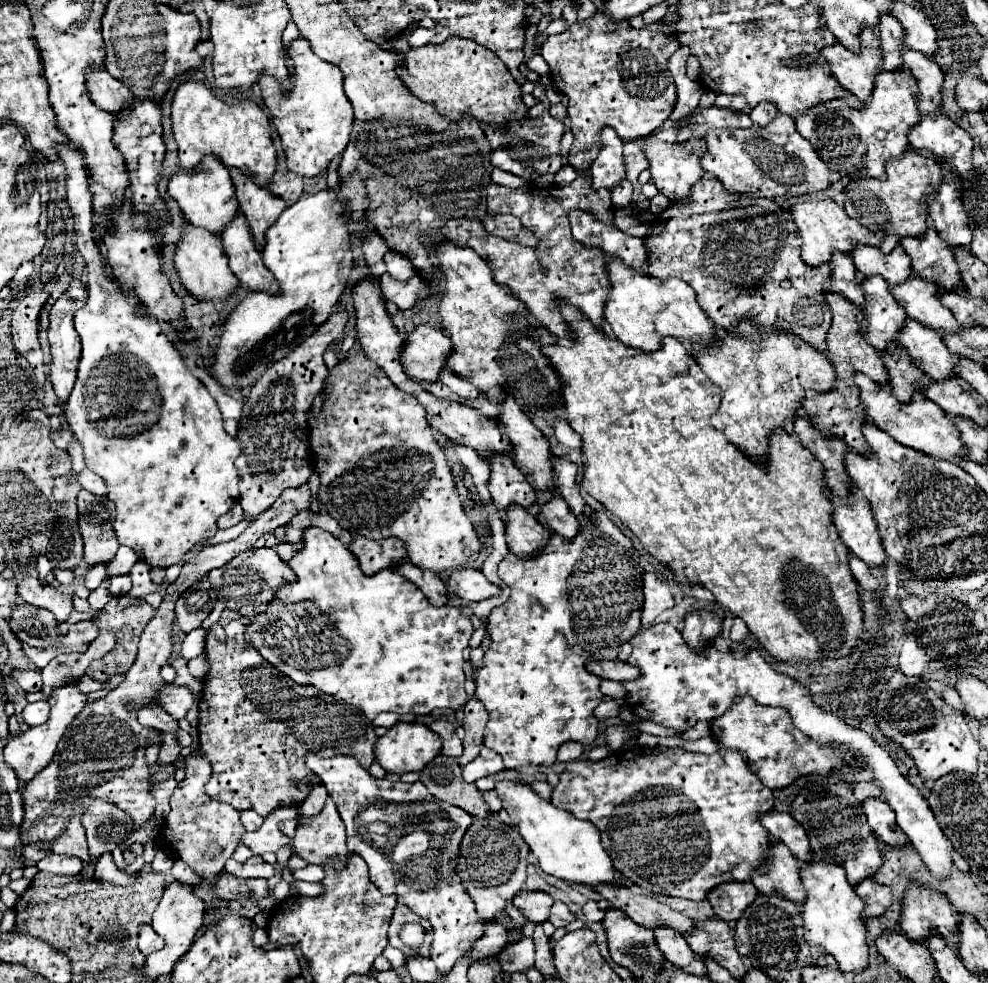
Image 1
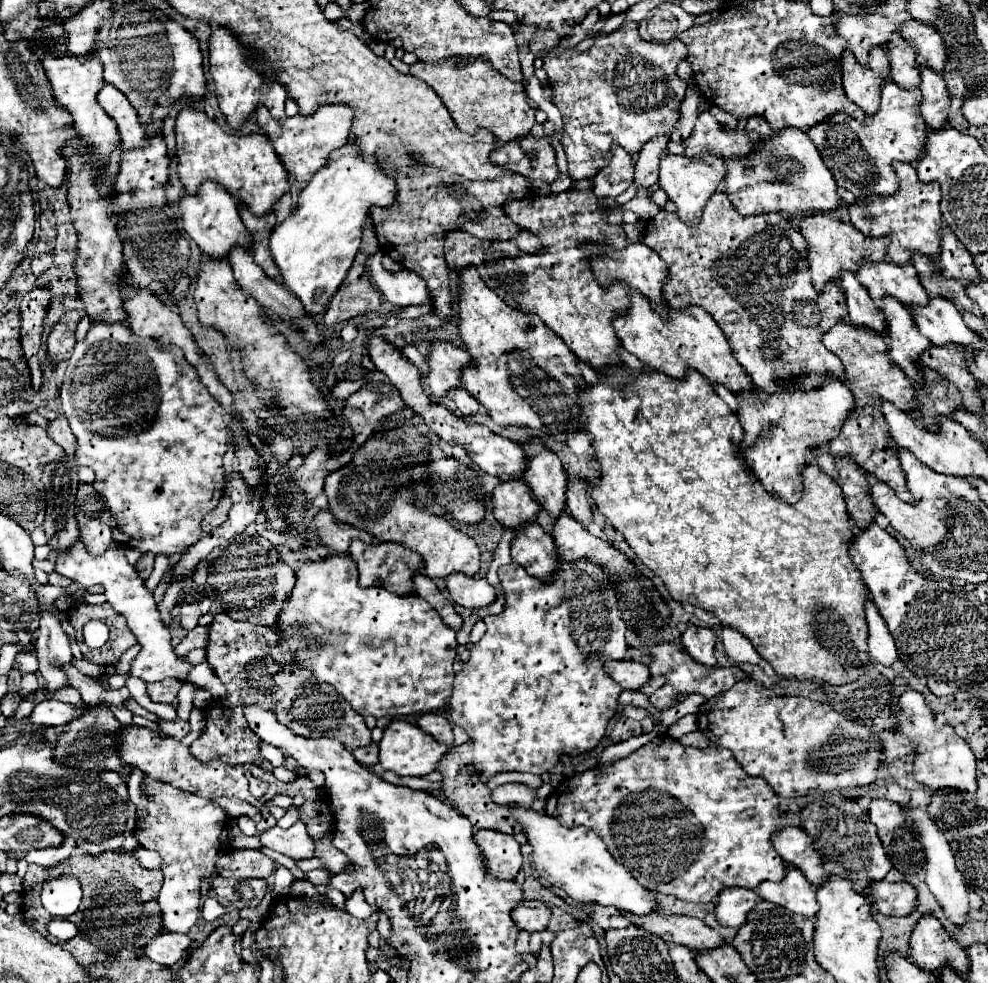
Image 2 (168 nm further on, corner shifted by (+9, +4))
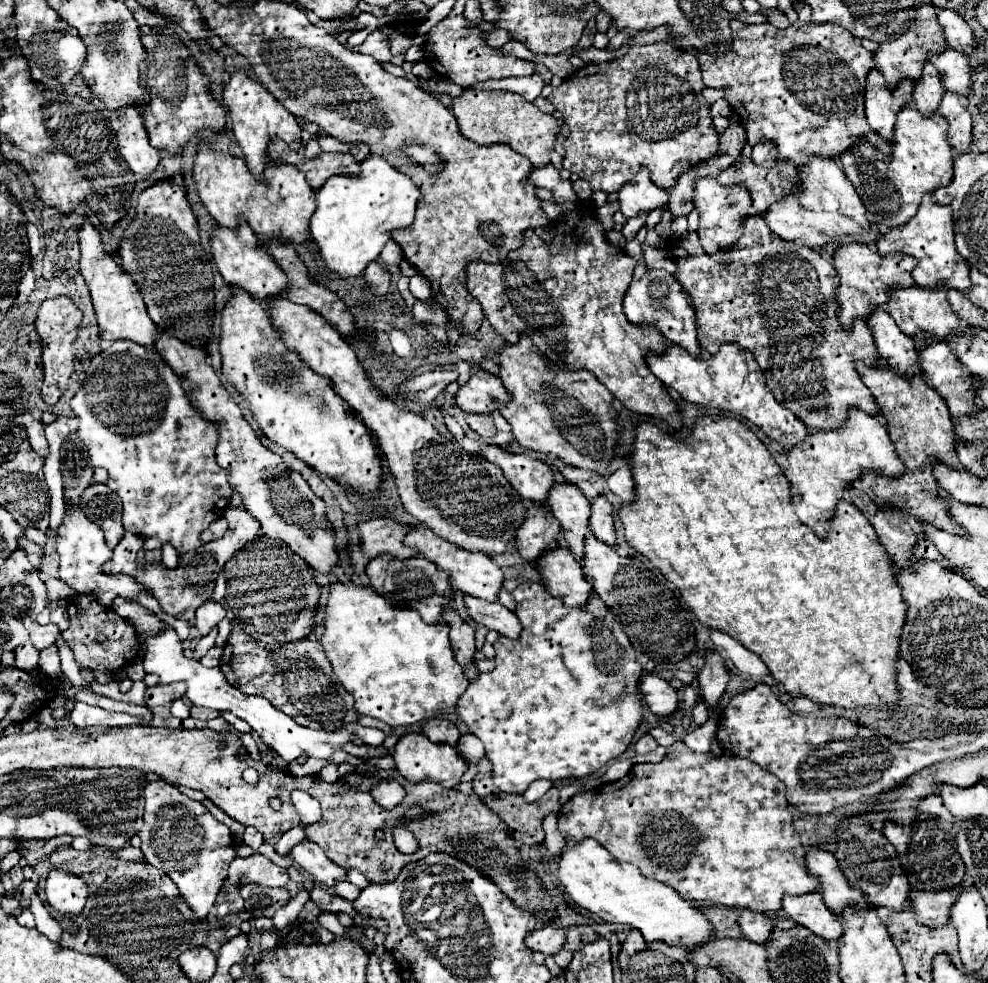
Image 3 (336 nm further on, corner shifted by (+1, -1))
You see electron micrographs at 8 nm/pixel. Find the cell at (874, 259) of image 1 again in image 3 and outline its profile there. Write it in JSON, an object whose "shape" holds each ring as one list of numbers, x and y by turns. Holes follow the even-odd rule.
{"shape":[[909,287,909,289,895,289,891,291,891,299,885,305,885,309,889,311,889,315,895,319,897,327,907,333,907,335,921,335,921,333,929,333,929,335,921,335,921,339,945,339,945,337,955,337,961,331,965,331,965,323,953,313,953,309,949,307,947,295,945,291,927,291,923,287]]}

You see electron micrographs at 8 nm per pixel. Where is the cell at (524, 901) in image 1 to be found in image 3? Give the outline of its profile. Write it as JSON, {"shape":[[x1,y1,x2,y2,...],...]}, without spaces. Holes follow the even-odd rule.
{"shape":[[553,923,541,925,539,929,535,929,527,935,525,945,531,951,539,951,543,955,553,955,553,953,561,951,561,947,565,945,565,931,555,927]]}

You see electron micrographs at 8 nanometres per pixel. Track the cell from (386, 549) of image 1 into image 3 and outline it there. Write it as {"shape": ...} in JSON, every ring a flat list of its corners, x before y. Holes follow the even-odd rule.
{"shape":[[379,555,367,565,367,577,371,579,371,587,381,597,395,607,409,607,421,613,425,623,441,623,445,607,453,607,453,587,449,585,449,575,423,557,403,561,393,555]]}

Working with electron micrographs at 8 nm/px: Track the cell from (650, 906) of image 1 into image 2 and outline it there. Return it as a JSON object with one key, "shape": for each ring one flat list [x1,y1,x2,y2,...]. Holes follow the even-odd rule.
{"shape":[[653,910,653,914,647,916,635,916,629,912,623,912,629,922,635,926,663,938,665,942,683,944,691,950,703,950,703,948,715,948,723,942,729,942,735,936,735,930,713,930,699,918,689,918,681,914,663,914,659,910]]}

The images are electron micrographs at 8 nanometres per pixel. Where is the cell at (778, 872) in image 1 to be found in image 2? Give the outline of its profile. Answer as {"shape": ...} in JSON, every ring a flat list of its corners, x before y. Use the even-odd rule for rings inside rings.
{"shape":[[795,866,785,868,785,878,781,882,761,882,757,894,767,902,779,904,793,914,803,914,807,918,813,918,819,910,813,886]]}

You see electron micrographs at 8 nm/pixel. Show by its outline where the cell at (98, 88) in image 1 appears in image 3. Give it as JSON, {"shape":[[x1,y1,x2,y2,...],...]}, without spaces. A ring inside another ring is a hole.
{"shape":[[127,107,119,121,121,129,117,133,117,141,123,159,129,163,135,175,139,175,141,179,149,179,161,161,161,151,149,145,147,131,137,109]]}

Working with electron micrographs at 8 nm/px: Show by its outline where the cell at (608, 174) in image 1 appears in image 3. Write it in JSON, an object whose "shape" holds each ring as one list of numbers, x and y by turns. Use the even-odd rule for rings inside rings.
{"shape":[[641,169,637,173,637,181,627,183,621,187,619,191,619,203,621,203,621,211,627,219,637,217,639,213,651,213,653,209,661,209,669,205,669,195,665,189,659,189,653,179,651,173,647,169]]}

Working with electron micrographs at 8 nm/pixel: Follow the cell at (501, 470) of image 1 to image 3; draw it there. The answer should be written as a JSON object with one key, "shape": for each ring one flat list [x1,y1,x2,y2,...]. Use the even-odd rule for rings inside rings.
{"shape":[[535,505,517,531,517,551,525,561,537,563,543,553,559,547,560,532,561,526,549,507]]}

